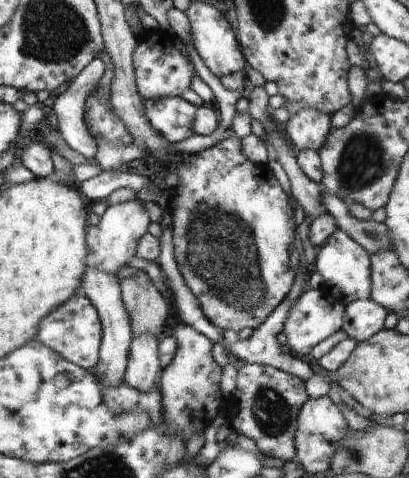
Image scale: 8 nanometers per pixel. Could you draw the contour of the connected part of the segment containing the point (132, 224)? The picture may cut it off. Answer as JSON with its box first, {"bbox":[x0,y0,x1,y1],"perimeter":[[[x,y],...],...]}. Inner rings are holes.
{"bbox":[87,199,149,278],"perimeter":[[[133,199],[130,202],[107,205],[105,213],[96,226],[87,230],[87,247],[90,247],[94,267],[117,278],[124,265],[128,265],[131,257],[136,255],[139,240],[148,232],[149,216],[141,201]]]}

